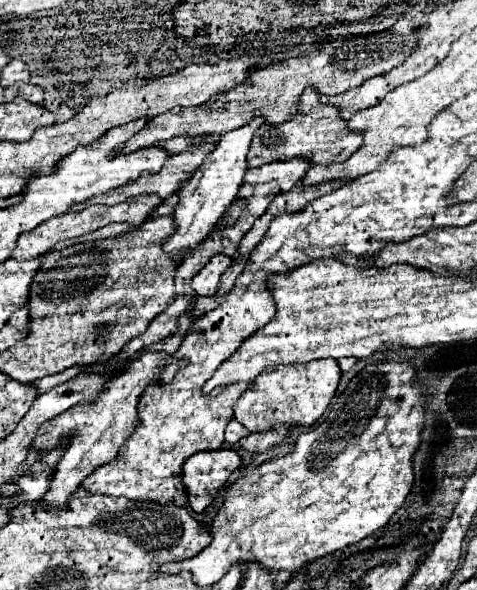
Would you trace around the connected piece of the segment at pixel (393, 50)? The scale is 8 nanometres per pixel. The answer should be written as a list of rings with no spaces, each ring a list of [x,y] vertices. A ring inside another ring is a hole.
[[[399,16],[395,26],[385,32],[327,42],[323,50],[313,52],[309,56],[271,62],[263,68],[253,70],[253,74],[245,82],[237,84],[235,88],[219,96],[213,96],[209,102],[201,106],[173,108],[155,116],[139,134],[127,140],[123,152],[133,152],[141,146],[153,146],[159,140],[169,140],[183,134],[225,134],[233,128],[247,124],[247,120],[251,120],[253,116],[265,116],[269,124],[283,124],[283,120],[291,120],[291,116],[295,116],[295,104],[299,104],[299,96],[307,86],[313,86],[319,94],[327,96],[341,94],[349,88],[357,88],[359,84],[363,84],[363,80],[381,76],[383,72],[389,72],[391,68],[407,60],[407,56],[411,56],[411,52],[415,50],[419,32],[423,32],[419,26],[413,26],[405,16]],[[391,56],[395,56],[395,60],[391,60]]]

